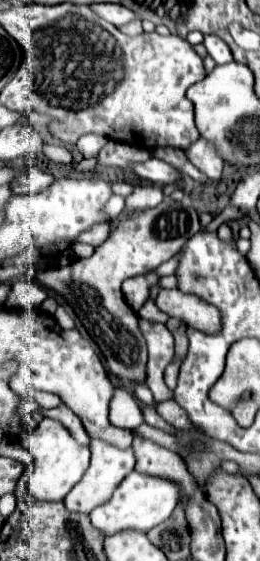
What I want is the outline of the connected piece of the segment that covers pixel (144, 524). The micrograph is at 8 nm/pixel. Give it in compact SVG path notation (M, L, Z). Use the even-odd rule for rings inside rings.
M131 471L121 485L113 491L111 499L99 507L95 507L89 517L95 527L99 527L105 535L113 535L121 529L141 529L149 531L151 527L163 523L169 519L173 509L177 507L181 499L181 487L173 479L157 479L151 475L139 475L137 471Z

